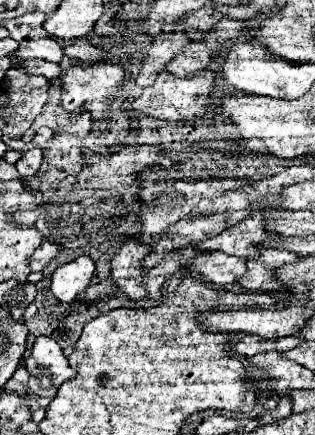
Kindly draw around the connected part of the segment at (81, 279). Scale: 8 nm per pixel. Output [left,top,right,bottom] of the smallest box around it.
[52,255,94,303]

